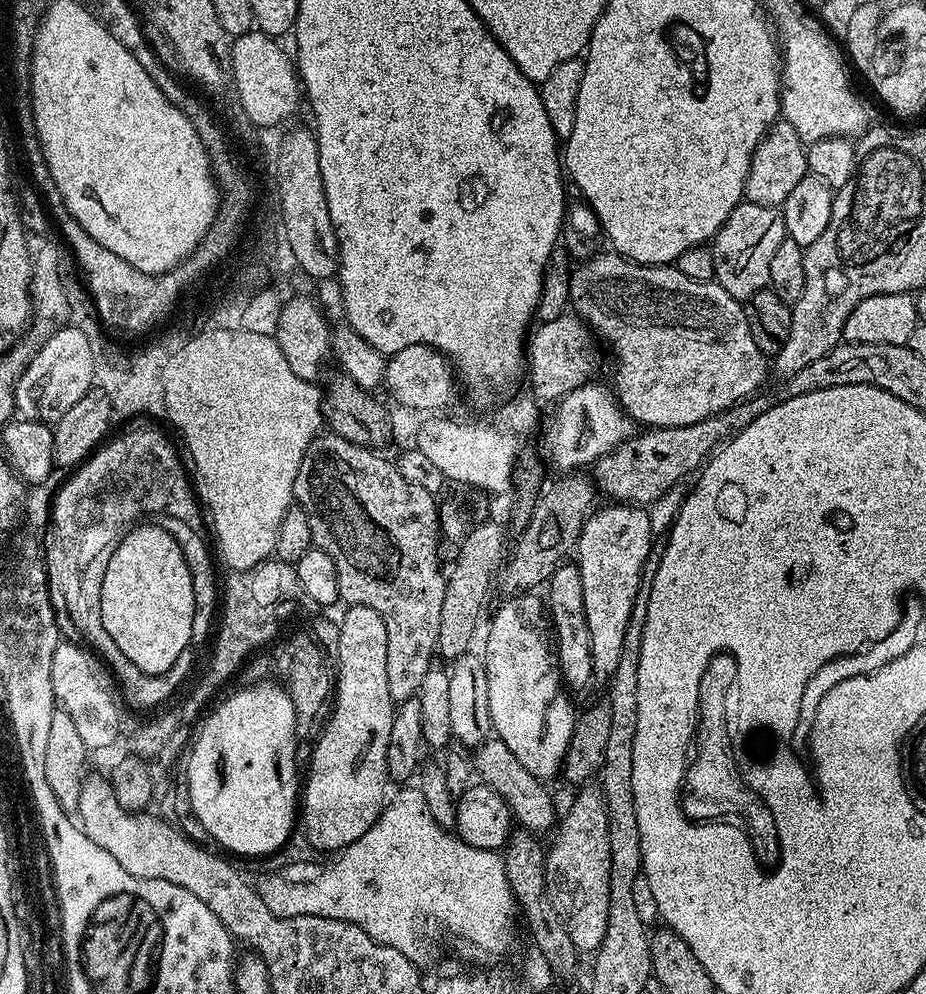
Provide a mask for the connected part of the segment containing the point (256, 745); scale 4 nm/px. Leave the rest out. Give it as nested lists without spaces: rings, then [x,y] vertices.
[[[257,682],[240,686],[233,696],[226,697],[216,709],[214,708],[203,717],[204,729],[195,733],[186,756],[186,779],[192,809],[221,849],[229,848],[240,856],[271,857],[273,853],[279,853],[287,843],[294,831],[292,819],[295,816],[297,819],[298,816],[294,702],[290,702],[290,694],[286,694],[286,690],[279,684]]]

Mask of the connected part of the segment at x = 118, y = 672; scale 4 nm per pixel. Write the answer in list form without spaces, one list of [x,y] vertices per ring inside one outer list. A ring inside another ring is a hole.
[[[132,428],[121,436],[114,436],[107,442],[101,443],[96,451],[69,475],[73,476],[57,490],[56,501],[52,504],[52,517],[48,520],[48,537],[42,540],[42,555],[44,567],[48,569],[48,590],[53,605],[63,615],[64,612],[68,615],[69,622],[80,631],[79,639],[99,659],[101,656],[112,667],[112,672],[120,683],[119,695],[122,700],[124,695],[123,703],[131,704],[133,709],[142,710],[142,694],[154,694],[154,676],[145,676],[140,672],[138,666],[134,666],[130,658],[126,658],[126,654],[118,650],[118,642],[114,642],[114,638],[106,634],[106,626],[102,626],[102,582],[114,550],[124,541],[124,538],[117,533],[132,516],[132,508],[104,508],[104,488],[108,488],[104,480],[108,480],[108,476],[116,480],[116,472],[120,472],[120,480],[124,480],[124,468],[154,468],[150,464],[174,464],[172,458],[178,452],[168,441],[167,434],[160,428]]]

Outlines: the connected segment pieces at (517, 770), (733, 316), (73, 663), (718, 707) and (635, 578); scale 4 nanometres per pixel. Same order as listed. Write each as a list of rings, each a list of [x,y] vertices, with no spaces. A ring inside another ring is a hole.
[[[489,738],[475,749],[474,755],[471,757],[470,763],[475,775],[478,777],[479,783],[484,784],[488,788],[493,788],[498,794],[502,794],[502,798],[507,802],[508,809],[511,810],[515,823],[519,825],[519,827],[521,824],[528,832],[550,831],[549,833],[551,833],[553,831],[554,825],[558,820],[558,812],[556,816],[556,804],[552,801],[551,794],[548,793],[547,788],[543,785],[545,783],[539,777],[530,774],[530,772],[518,762],[518,758],[514,758],[514,754],[510,754],[510,746],[506,746],[499,738]]]
[[[611,250],[597,251],[596,255],[589,260],[577,263],[575,267],[572,277],[568,280],[568,296],[573,304],[571,307],[597,337],[600,335],[612,347],[612,352],[616,355],[616,373],[612,376],[613,382],[616,383],[614,395],[621,408],[637,425],[644,424],[640,426],[647,426],[649,429],[689,427],[692,423],[702,422],[703,419],[708,419],[712,415],[718,415],[719,412],[761,391],[760,383],[767,378],[768,372],[770,376],[769,357],[765,356],[762,350],[758,350],[754,342],[754,334],[750,334],[750,322],[744,313],[744,304],[735,300],[730,294],[726,294],[721,284],[686,278],[686,274],[682,274],[682,270],[678,270],[675,266],[634,264],[631,260],[625,260],[623,256],[617,256]]]
[[[61,642],[54,650],[54,658],[50,662],[50,682],[54,682],[57,705],[68,712],[70,718],[74,718],[74,726],[87,748],[90,750],[110,746],[112,748],[119,738],[121,705],[114,692],[112,697],[111,690],[104,685],[103,678],[96,673],[96,668],[92,665],[93,653],[87,647],[76,644]]]
[[[727,654],[713,656],[702,674],[700,715],[694,731],[694,755],[691,757],[692,765],[689,768],[687,765],[682,780],[682,811],[693,822],[720,822],[725,818],[739,818],[750,829],[752,848],[761,865],[776,866],[780,863],[780,839],[774,814],[770,806],[766,806],[766,802],[744,783],[738,760],[732,757],[732,748],[728,745],[726,691],[732,690],[736,681],[736,660]]]
[[[612,502],[608,506],[597,507],[584,521],[574,553],[574,563],[580,570],[586,626],[590,626],[592,675],[601,682],[611,680],[614,670],[618,670],[618,658],[622,658],[622,642],[626,638],[626,626],[630,626],[634,598],[638,598],[646,558],[654,546],[650,518],[643,507],[629,506],[624,502]]]

